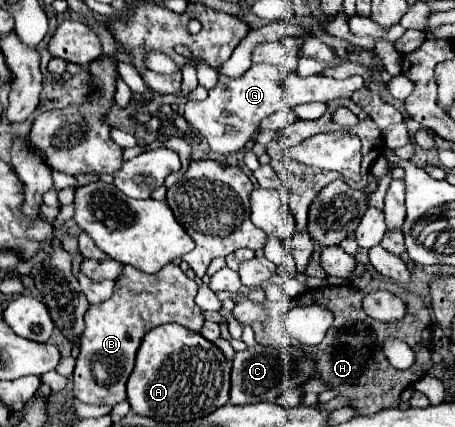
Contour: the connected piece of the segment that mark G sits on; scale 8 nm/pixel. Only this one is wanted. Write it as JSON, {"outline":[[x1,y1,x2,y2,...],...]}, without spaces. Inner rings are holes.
{"outline":[[254,63,246,73,240,77,226,77,220,75,218,83,210,89,208,99,204,101,188,101,186,103,186,121,188,125,202,135,210,151,214,153,232,153,238,149,244,149,250,137,254,135,258,123,286,107,294,107,298,103,312,103,312,101,330,101,336,97,350,97,356,89,364,85,364,79,360,75,348,77,344,81,336,81,324,75,310,75,310,77,300,77,296,71,290,73,280,73,276,65,270,63],[226,125,234,125,234,133,226,133]]}

